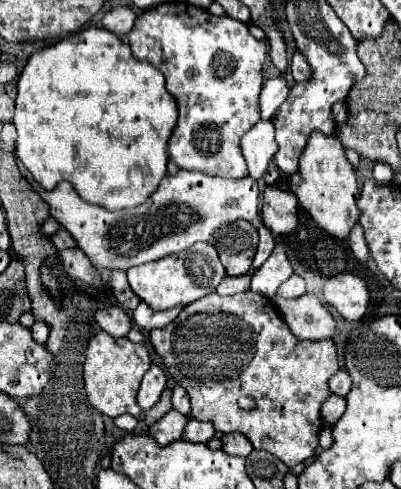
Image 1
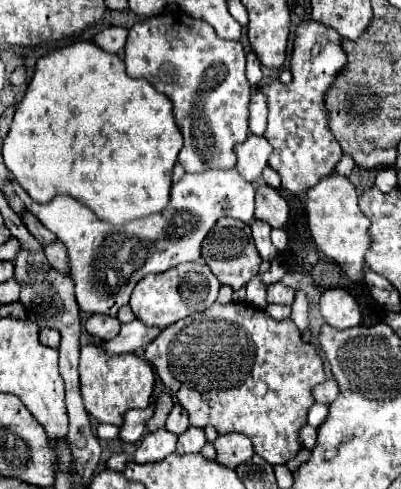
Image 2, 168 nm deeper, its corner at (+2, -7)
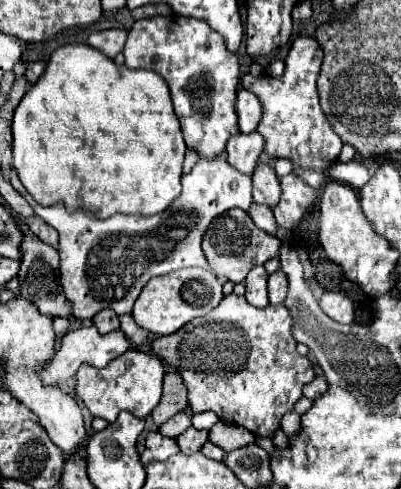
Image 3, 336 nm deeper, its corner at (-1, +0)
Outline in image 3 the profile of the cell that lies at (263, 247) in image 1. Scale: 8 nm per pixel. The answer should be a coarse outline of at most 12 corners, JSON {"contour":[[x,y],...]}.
{"contour":[[251,204],[249,216],[267,234],[277,232],[273,210]]}

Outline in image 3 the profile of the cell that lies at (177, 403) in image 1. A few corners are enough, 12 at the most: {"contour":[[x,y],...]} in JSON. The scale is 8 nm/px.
{"contour":[[185,412],[159,426],[163,436],[177,438],[191,426]]}

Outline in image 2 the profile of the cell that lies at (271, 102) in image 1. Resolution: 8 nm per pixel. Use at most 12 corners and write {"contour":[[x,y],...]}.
{"contour":[[266,95],[250,99],[250,133],[264,135],[268,119]]}

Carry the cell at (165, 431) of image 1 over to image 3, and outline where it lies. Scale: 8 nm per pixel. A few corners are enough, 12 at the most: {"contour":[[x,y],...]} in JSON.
{"contour":[[149,432],[143,466],[153,460],[163,462],[177,452],[173,438]]}

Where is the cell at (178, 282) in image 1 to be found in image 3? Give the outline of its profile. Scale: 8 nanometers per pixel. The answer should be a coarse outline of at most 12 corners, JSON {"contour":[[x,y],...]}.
{"contour":[[201,268],[151,278],[133,318],[169,336],[219,306],[221,284]]}

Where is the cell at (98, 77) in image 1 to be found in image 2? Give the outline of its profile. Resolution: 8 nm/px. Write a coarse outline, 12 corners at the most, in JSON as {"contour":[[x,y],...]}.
{"contour":[[126,27],[36,61],[2,155],[112,225],[170,201],[172,103]]}

